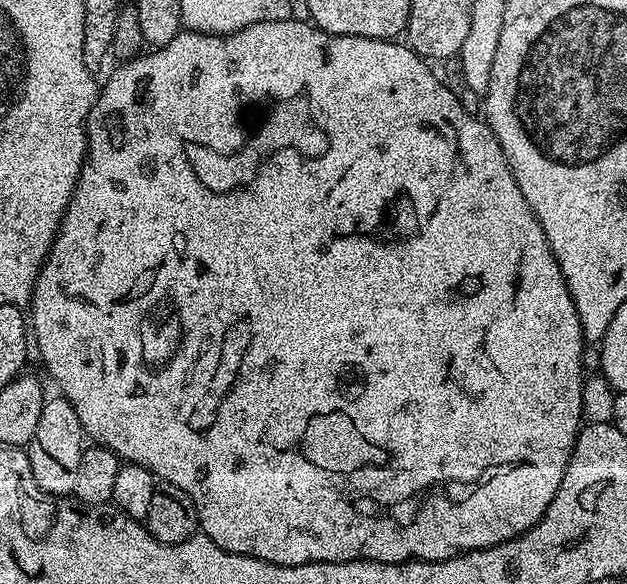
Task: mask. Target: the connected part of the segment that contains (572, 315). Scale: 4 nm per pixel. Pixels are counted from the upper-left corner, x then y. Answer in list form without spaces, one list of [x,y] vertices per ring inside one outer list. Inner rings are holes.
[[[293,17],[293,18],[290,18],[290,19],[283,19],[283,20],[282,20],[282,21],[262,21],[262,22],[261,22],[261,23],[255,23],[255,24],[254,24],[254,25],[250,25],[250,26],[249,26],[249,27],[247,27],[247,28],[246,28],[246,29],[242,29],[242,30],[241,30],[241,31],[235,31],[235,33],[233,33],[233,35],[206,35],[206,34],[204,34],[204,32],[203,32],[203,31],[190,31],[190,30],[187,30],[187,29],[184,29],[184,30],[181,30],[181,32],[180,32],[180,35],[179,35],[179,36],[178,36],[178,37],[174,37],[174,41],[170,41],[170,45],[166,45],[166,46],[165,46],[165,47],[157,47],[157,48],[155,48],[155,49],[152,49],[152,50],[149,50],[149,51],[148,51],[148,52],[147,52],[147,53],[141,53],[141,54],[139,54],[139,55],[137,55],[137,56],[136,56],[136,58],[135,58],[135,59],[129,59],[129,60],[127,60],[127,61],[124,61],[124,62],[121,62],[121,63],[120,63],[120,64],[119,64],[119,66],[117,66],[117,67],[120,67],[120,68],[118,68],[118,69],[117,69],[117,71],[116,71],[116,72],[114,72],[114,73],[113,73],[113,75],[112,75],[112,76],[110,76],[110,77],[109,77],[109,79],[108,79],[108,80],[106,80],[106,81],[105,81],[105,83],[104,83],[104,80],[103,80],[103,83],[102,83],[102,86],[101,86],[101,87],[100,87],[100,88],[99,88],[99,91],[98,91],[98,94],[97,94],[97,97],[96,97],[96,103],[95,103],[95,105],[94,105],[94,106],[93,106],[93,107],[92,107],[92,112],[90,112],[90,113],[89,113],[89,114],[88,114],[88,118],[87,118],[87,120],[86,120],[86,126],[87,126],[87,128],[88,128],[88,154],[87,154],[87,156],[86,156],[86,158],[85,158],[85,160],[84,160],[84,167],[83,167],[83,168],[82,168],[82,170],[80,170],[80,176],[79,176],[79,177],[78,177],[78,181],[77,181],[77,182],[76,182],[76,188],[75,188],[75,189],[74,189],[74,193],[73,193],[73,194],[72,194],[72,199],[71,199],[71,201],[69,201],[69,203],[68,203],[68,207],[67,207],[67,209],[65,209],[65,210],[64,210],[64,220],[62,220],[62,221],[61,221],[61,222],[60,222],[60,225],[59,225],[59,228],[58,228],[58,230],[57,230],[57,232],[56,232],[56,239],[55,239],[55,241],[54,241],[54,242],[52,242],[52,247],[51,247],[51,249],[49,249],[49,251],[48,251],[48,257],[47,257],[47,259],[45,259],[45,261],[44,261],[44,263],[43,263],[43,265],[42,265],[42,266],[40,266],[40,271],[39,271],[39,273],[38,273],[38,274],[37,274],[37,275],[36,275],[36,284],[34,284],[34,286],[32,286],[32,298],[31,298],[31,300],[30,300],[30,335],[31,335],[31,338],[32,338],[32,339],[33,339],[33,340],[34,340],[34,347],[35,347],[35,350],[36,350],[36,347],[37,347],[37,349],[38,349],[38,350],[40,350],[40,359],[41,359],[41,361],[42,361],[42,362],[44,362],[44,367],[45,367],[45,369],[46,369],[46,370],[48,370],[48,371],[49,371],[49,373],[50,373],[50,374],[52,374],[52,379],[53,379],[53,381],[54,381],[54,382],[56,382],[56,383],[57,383],[57,385],[58,385],[58,386],[60,386],[60,391],[59,391],[59,394],[60,394],[60,395],[61,395],[61,396],[63,396],[63,398],[65,398],[65,399],[68,399],[68,400],[69,400],[69,401],[70,401],[70,405],[74,405],[74,406],[75,406],[75,407],[76,407],[76,412],[77,412],[77,413],[78,413],[78,421],[79,421],[79,422],[80,422],[80,426],[81,426],[81,427],[83,427],[83,429],[84,429],[84,434],[85,434],[85,436],[87,436],[87,438],[88,438],[88,439],[89,439],[89,440],[91,440],[91,442],[92,442],[92,443],[93,443],[93,444],[96,444],[96,445],[99,445],[99,446],[101,446],[101,447],[105,447],[105,448],[106,448],[106,450],[107,450],[107,451],[112,451],[112,452],[114,452],[114,454],[116,454],[116,456],[117,456],[117,457],[119,457],[119,459],[121,459],[121,461],[123,461],[123,462],[126,462],[126,463],[140,463],[140,464],[141,464],[141,465],[143,465],[143,466],[144,466],[144,467],[145,467],[145,468],[146,468],[146,469],[150,469],[150,473],[151,473],[151,474],[152,474],[152,475],[154,475],[154,476],[156,476],[156,478],[157,478],[157,480],[160,480],[160,481],[171,481],[171,482],[172,482],[172,484],[173,484],[173,485],[174,485],[174,486],[176,486],[176,487],[177,487],[177,488],[178,488],[178,489],[182,489],[182,493],[186,493],[186,494],[187,494],[187,495],[188,495],[188,496],[189,496],[189,497],[190,497],[190,501],[194,501],[194,505],[195,505],[195,506],[196,506],[196,512],[197,512],[197,513],[198,513],[198,517],[199,517],[199,518],[200,518],[200,526],[199,526],[199,530],[200,530],[200,531],[201,531],[201,532],[203,532],[203,534],[205,534],[205,535],[207,535],[207,537],[208,537],[208,539],[209,539],[209,540],[210,540],[210,541],[214,541],[214,542],[215,542],[215,543],[217,543],[217,545],[219,545],[219,546],[220,546],[220,548],[222,548],[222,549],[223,549],[223,551],[226,551],[226,552],[228,552],[228,554],[230,554],[230,555],[248,555],[248,556],[250,556],[250,557],[251,557],[251,559],[261,559],[261,560],[262,560],[262,561],[266,561],[266,562],[267,562],[267,563],[281,563],[281,565],[283,565],[283,567],[297,567],[297,566],[298,566],[298,565],[302,565],[302,564],[303,564],[303,563],[354,563],[354,562],[357,562],[357,561],[371,561],[371,562],[374,562],[374,563],[407,563],[407,562],[409,562],[409,561],[435,561],[435,560],[437,560],[437,559],[453,559],[453,558],[454,558],[454,557],[455,557],[455,555],[463,555],[463,554],[465,554],[465,553],[467,553],[467,552],[469,552],[469,551],[480,551],[480,550],[481,550],[481,549],[482,549],[482,548],[484,548],[484,547],[493,547],[493,546],[494,546],[494,545],[498,545],[498,544],[499,544],[499,543],[505,543],[505,542],[506,542],[506,541],[510,541],[510,540],[511,540],[511,539],[517,539],[517,538],[518,538],[518,537],[519,537],[519,536],[520,536],[520,535],[521,535],[521,534],[522,534],[522,533],[523,533],[523,531],[528,531],[528,530],[529,530],[529,529],[530,529],[530,528],[531,528],[531,527],[533,527],[533,526],[534,526],[534,525],[535,525],[535,523],[537,523],[537,521],[538,521],[538,520],[539,520],[539,519],[541,519],[541,518],[542,518],[542,516],[544,516],[544,514],[545,514],[545,513],[546,513],[546,509],[547,509],[547,508],[548,508],[548,506],[549,506],[549,505],[550,505],[550,501],[554,501],[554,493],[558,493],[558,485],[562,485],[562,477],[563,477],[563,476],[564,476],[564,474],[565,474],[565,473],[566,473],[566,469],[567,469],[567,468],[568,468],[568,462],[569,462],[569,461],[570,461],[570,457],[571,457],[571,456],[572,456],[572,450],[573,450],[573,449],[574,449],[574,448],[575,448],[575,447],[576,447],[576,436],[577,436],[577,435],[579,435],[579,434],[580,434],[580,428],[581,428],[581,426],[582,426],[582,416],[583,416],[583,414],[584,414],[584,406],[583,406],[583,405],[582,405],[582,389],[583,389],[583,388],[584,388],[584,381],[585,381],[585,378],[586,378],[586,371],[583,371],[583,369],[582,369],[582,368],[580,368],[580,366],[582,366],[582,365],[583,365],[583,363],[584,363],[584,347],[585,347],[585,348],[586,348],[586,340],[585,340],[585,337],[584,337],[584,334],[583,334],[583,333],[582,333],[582,325],[581,325],[581,324],[580,324],[580,314],[578,314],[578,312],[577,312],[577,311],[576,311],[576,306],[575,306],[575,305],[574,305],[574,301],[573,301],[573,300],[572,300],[572,298],[571,298],[571,297],[570,297],[570,293],[569,293],[569,292],[568,292],[568,286],[567,286],[567,285],[566,285],[566,281],[565,281],[565,280],[564,280],[564,278],[563,278],[563,277],[562,277],[562,273],[561,273],[561,272],[560,272],[560,266],[559,266],[559,265],[558,265],[558,261],[557,261],[557,260],[556,260],[556,258],[555,258],[555,257],[554,257],[554,253],[553,253],[553,252],[552,252],[552,250],[551,250],[551,249],[550,249],[550,245],[549,245],[549,244],[548,244],[548,242],[547,242],[547,241],[546,241],[546,233],[542,233],[542,225],[538,225],[538,221],[537,221],[537,220],[536,220],[536,219],[535,219],[535,218],[534,218],[534,217],[533,217],[533,215],[532,215],[532,210],[531,210],[531,209],[530,209],[530,205],[526,205],[526,197],[522,197],[522,189],[518,189],[518,181],[514,181],[514,173],[513,173],[513,172],[512,172],[512,170],[511,170],[511,169],[510,169],[510,165],[509,165],[509,164],[508,164],[508,162],[507,162],[507,161],[506,161],[506,157],[505,157],[505,156],[504,156],[504,154],[503,154],[503,153],[502,153],[502,145],[498,145],[498,137],[494,137],[494,133],[493,133],[493,132],[492,132],[492,131],[491,131],[491,130],[490,130],[490,128],[488,128],[488,125],[487,125],[487,123],[485,123],[485,122],[484,122],[484,120],[483,120],[483,118],[480,118],[480,117],[477,117],[477,116],[476,116],[476,119],[475,119],[475,117],[474,117],[474,116],[472,116],[472,115],[471,115],[471,113],[470,113],[470,112],[468,112],[468,111],[467,111],[467,109],[466,109],[466,108],[464,108],[464,107],[463,107],[463,105],[462,105],[462,104],[460,104],[460,99],[459,99],[459,97],[458,97],[458,96],[456,96],[456,95],[455,95],[455,93],[454,93],[454,92],[452,92],[452,91],[451,91],[451,89],[453,89],[453,88],[452,88],[452,87],[451,87],[451,86],[449,86],[449,84],[448,84],[448,83],[447,83],[447,82],[445,82],[445,80],[444,80],[444,79],[443,79],[443,78],[441,78],[441,76],[440,76],[440,75],[439,75],[439,74],[437,74],[437,72],[436,72],[436,71],[435,71],[435,70],[434,70],[434,72],[432,72],[432,71],[431,71],[431,69],[430,69],[430,68],[428,68],[428,67],[431,67],[431,66],[429,66],[429,64],[428,64],[428,63],[427,63],[427,62],[425,62],[425,60],[423,60],[423,59],[421,59],[421,58],[420,58],[420,56],[419,56],[419,55],[417,55],[417,54],[416,54],[416,52],[415,52],[415,51],[413,51],[413,50],[412,50],[412,48],[411,48],[411,47],[409,47],[409,46],[407,46],[407,45],[405,45],[405,44],[404,44],[404,43],[403,43],[403,42],[400,42],[400,41],[389,41],[389,40],[387,40],[387,39],[363,39],[363,37],[361,37],[361,36],[360,36],[360,35],[331,35],[331,34],[330,34],[330,33],[329,33],[329,32],[328,32],[328,31],[323,31],[323,30],[322,30],[322,28],[320,28],[320,27],[317,27],[317,26],[315,26],[315,25],[313,25],[313,24],[312,24],[312,23],[311,23],[311,22],[308,22],[308,21],[305,21],[305,23],[303,23],[303,21],[302,21],[302,20],[300,20],[300,19],[299,19],[299,17]]]

